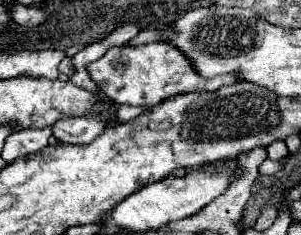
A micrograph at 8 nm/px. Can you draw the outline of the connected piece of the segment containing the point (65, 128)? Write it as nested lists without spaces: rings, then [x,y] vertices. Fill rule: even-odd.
[[[71,117],[65,121],[57,121],[57,125],[53,127],[53,135],[61,143],[85,145],[99,137],[105,127],[107,125],[105,121],[101,121],[101,117]]]

